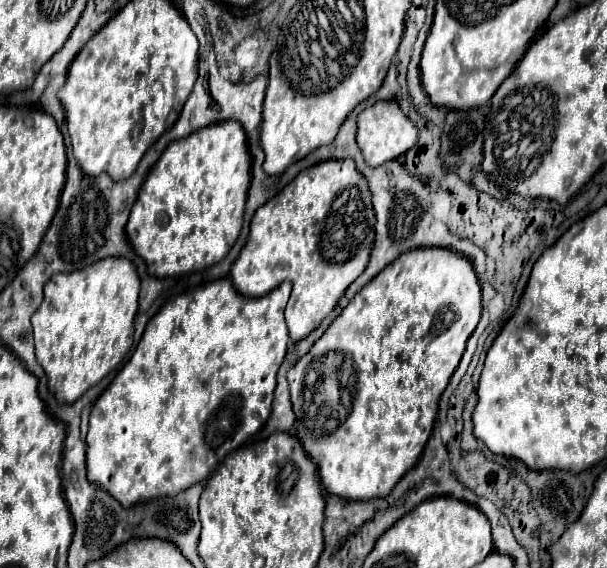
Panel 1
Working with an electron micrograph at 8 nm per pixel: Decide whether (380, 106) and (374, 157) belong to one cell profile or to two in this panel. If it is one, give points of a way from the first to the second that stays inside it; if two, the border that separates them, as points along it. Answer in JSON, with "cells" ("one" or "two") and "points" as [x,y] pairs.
{"cells":"one","points":[[383,132]]}

